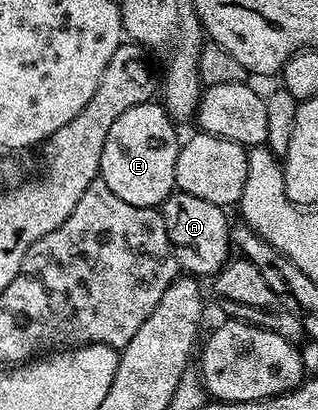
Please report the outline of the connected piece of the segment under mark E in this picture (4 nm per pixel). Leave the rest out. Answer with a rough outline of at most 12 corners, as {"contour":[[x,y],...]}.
{"contour":[[160,102],[111,124],[100,182],[160,208],[177,185],[178,128]]}

